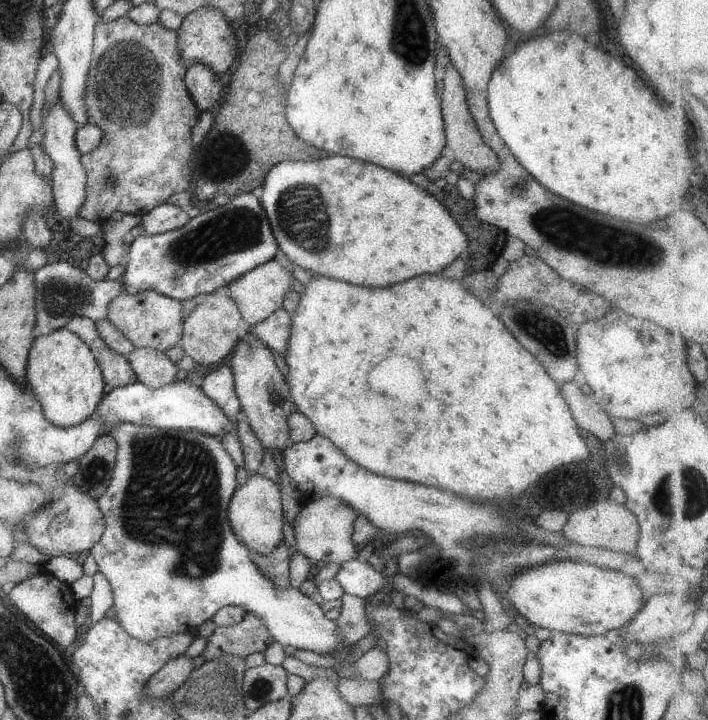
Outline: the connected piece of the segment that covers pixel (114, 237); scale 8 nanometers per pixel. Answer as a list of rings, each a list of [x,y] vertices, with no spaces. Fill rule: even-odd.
[[[123,215],[121,220],[113,221],[110,218],[100,223],[100,236],[104,247],[101,250],[103,260],[109,268],[117,266],[123,250],[123,234],[132,229],[141,220],[141,215]]]

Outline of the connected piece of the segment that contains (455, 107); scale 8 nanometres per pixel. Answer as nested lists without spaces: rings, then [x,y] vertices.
[[[451,63],[445,66],[442,74],[443,90],[440,97],[441,116],[445,130],[445,151],[460,162],[464,168],[477,173],[488,173],[499,168],[499,160],[482,140],[474,118],[470,115],[466,102],[466,94],[461,76]]]

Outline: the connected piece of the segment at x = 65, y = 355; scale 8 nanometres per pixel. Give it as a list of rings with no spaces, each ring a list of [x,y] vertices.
[[[63,328],[34,337],[28,350],[25,380],[31,386],[43,416],[59,428],[87,420],[101,400],[105,385],[101,368],[97,366],[91,350],[77,334]]]

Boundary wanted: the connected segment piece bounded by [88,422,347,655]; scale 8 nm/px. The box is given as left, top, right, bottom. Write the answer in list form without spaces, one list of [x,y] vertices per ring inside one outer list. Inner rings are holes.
[[[119,422],[119,426],[115,426],[111,430],[105,430],[105,434],[111,436],[115,444],[117,444],[115,464],[111,480],[105,492],[96,499],[97,506],[103,516],[103,534],[101,534],[101,538],[88,551],[97,563],[98,571],[107,578],[107,582],[109,582],[111,587],[113,595],[111,610],[114,612],[115,622],[118,622],[119,626],[131,638],[135,638],[139,642],[153,642],[157,638],[177,634],[177,632],[185,633],[191,631],[194,633],[199,624],[209,620],[219,608],[231,605],[240,606],[245,612],[255,614],[263,622],[263,626],[269,630],[274,641],[281,644],[281,646],[293,646],[293,648],[304,651],[330,655],[343,654],[347,650],[339,648],[337,626],[335,626],[333,620],[326,617],[326,614],[323,613],[319,605],[314,603],[311,598],[301,594],[301,591],[295,590],[292,587],[283,590],[279,586],[273,586],[273,582],[267,576],[263,576],[257,566],[251,562],[251,551],[235,536],[227,518],[227,507],[229,506],[229,499],[238,485],[235,482],[237,466],[233,464],[229,454],[221,446],[219,437],[213,436],[213,434],[199,434],[199,432],[193,430],[163,430],[160,428],[140,427],[131,423],[125,424],[125,422]]]

